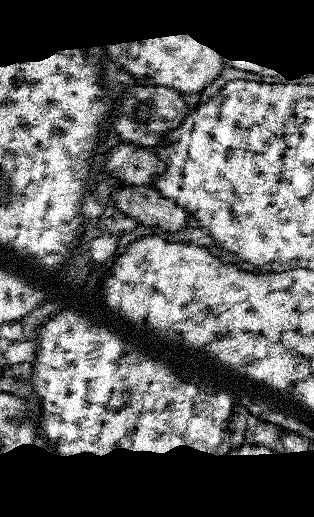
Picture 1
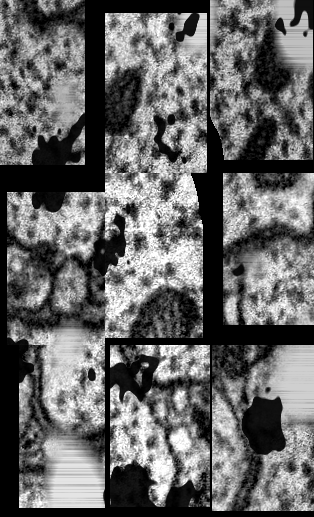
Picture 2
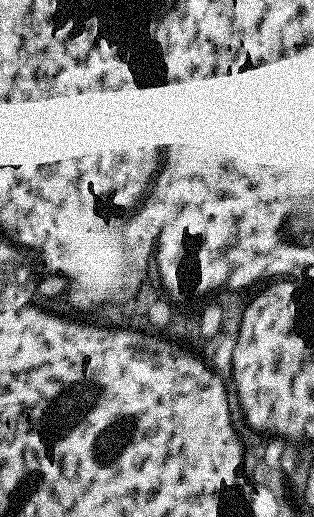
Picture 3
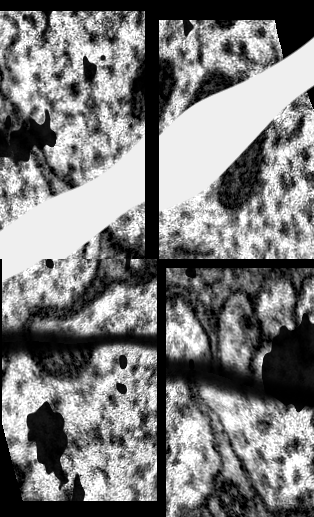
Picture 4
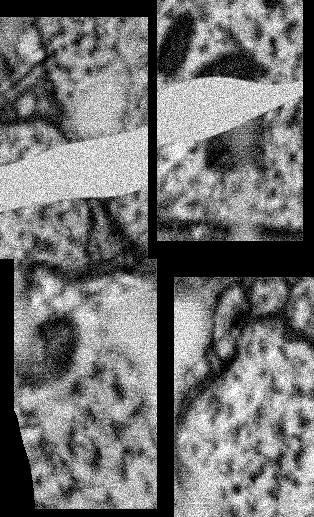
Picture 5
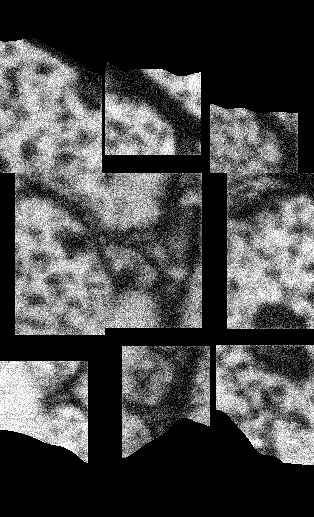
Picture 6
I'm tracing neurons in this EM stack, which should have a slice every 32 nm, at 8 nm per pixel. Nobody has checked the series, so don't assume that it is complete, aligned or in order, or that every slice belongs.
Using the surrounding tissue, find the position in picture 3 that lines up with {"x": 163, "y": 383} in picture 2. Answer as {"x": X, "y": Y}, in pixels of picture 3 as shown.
{"x": 257, "y": 432}

